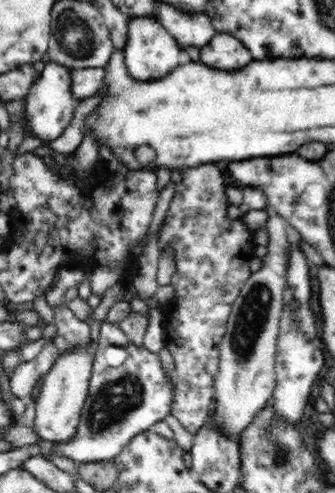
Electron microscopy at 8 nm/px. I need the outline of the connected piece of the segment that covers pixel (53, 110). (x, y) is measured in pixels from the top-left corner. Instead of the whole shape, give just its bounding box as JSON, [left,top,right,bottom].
[25,61,77,142]

